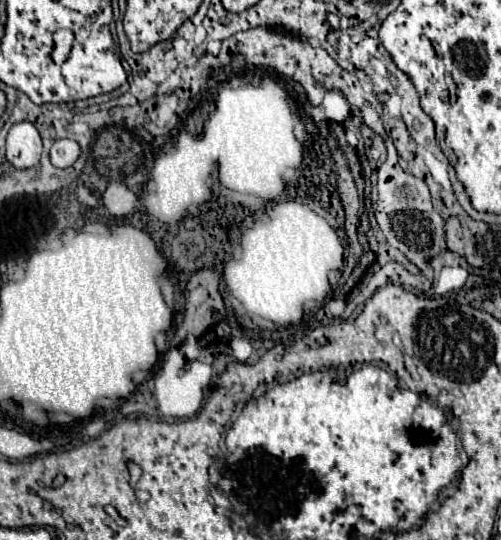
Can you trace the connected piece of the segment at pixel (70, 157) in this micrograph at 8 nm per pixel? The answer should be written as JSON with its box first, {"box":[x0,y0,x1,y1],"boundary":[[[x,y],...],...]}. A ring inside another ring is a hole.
{"box":[50,139,80,169],"boundary":[[[58,139],[50,149],[50,161],[54,167],[66,169],[76,163],[80,157],[80,145],[72,139]]]}

